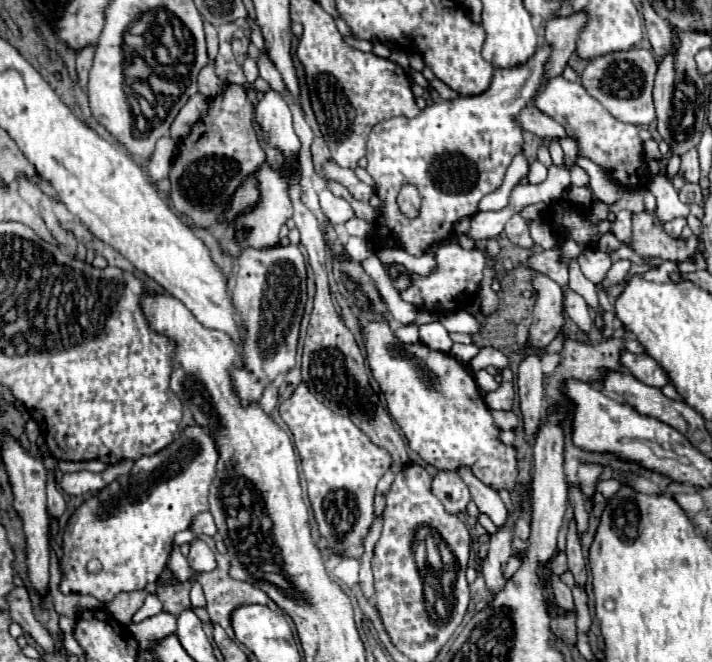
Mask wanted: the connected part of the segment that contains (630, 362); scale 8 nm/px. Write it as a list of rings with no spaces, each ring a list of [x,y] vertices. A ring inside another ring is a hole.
[[[622,350],[622,358],[620,362],[624,364],[624,368],[636,376],[640,382],[648,384],[648,386],[656,386],[662,388],[664,384],[668,384],[668,376],[666,372],[660,368],[660,364],[656,360],[652,360],[648,354],[632,354],[628,350]]]

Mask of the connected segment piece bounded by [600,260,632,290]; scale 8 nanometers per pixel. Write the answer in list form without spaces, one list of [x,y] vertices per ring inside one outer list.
[[[616,260],[616,262],[612,262],[610,270],[606,272],[606,278],[600,282],[600,288],[602,288],[602,290],[608,290],[608,288],[612,288],[614,284],[622,282],[622,280],[626,278],[630,266],[632,266],[630,260]]]

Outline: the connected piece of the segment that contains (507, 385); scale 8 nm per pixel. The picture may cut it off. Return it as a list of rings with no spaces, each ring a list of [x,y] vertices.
[[[504,368],[502,370],[502,384],[498,386],[498,390],[490,392],[486,396],[486,404],[488,408],[494,408],[494,410],[510,410],[512,408],[512,402],[514,402],[514,384],[512,384],[512,370],[510,368]]]

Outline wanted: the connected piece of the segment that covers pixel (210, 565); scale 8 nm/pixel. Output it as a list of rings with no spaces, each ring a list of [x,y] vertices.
[[[200,538],[190,542],[190,554],[188,554],[188,564],[192,566],[194,572],[210,572],[216,568],[216,558],[214,552],[206,542]]]

